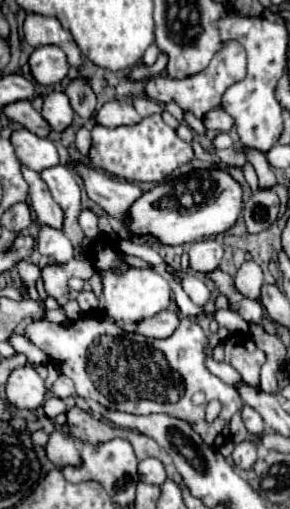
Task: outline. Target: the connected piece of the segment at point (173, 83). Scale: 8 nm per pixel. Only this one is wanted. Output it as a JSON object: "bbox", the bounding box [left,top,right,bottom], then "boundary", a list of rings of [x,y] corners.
{"bbox":[146,41,246,119],"boundary":[[[224,41],[222,49],[212,57],[206,71],[202,71],[198,75],[192,75],[188,79],[182,79],[182,81],[168,79],[168,77],[150,79],[150,81],[146,81],[146,95],[152,97],[158,103],[176,101],[184,111],[190,111],[198,119],[202,119],[214,105],[220,105],[220,99],[222,99],[224,91],[232,83],[244,79],[244,67],[246,67],[246,51],[244,51],[244,47],[238,45],[238,41]]]}

